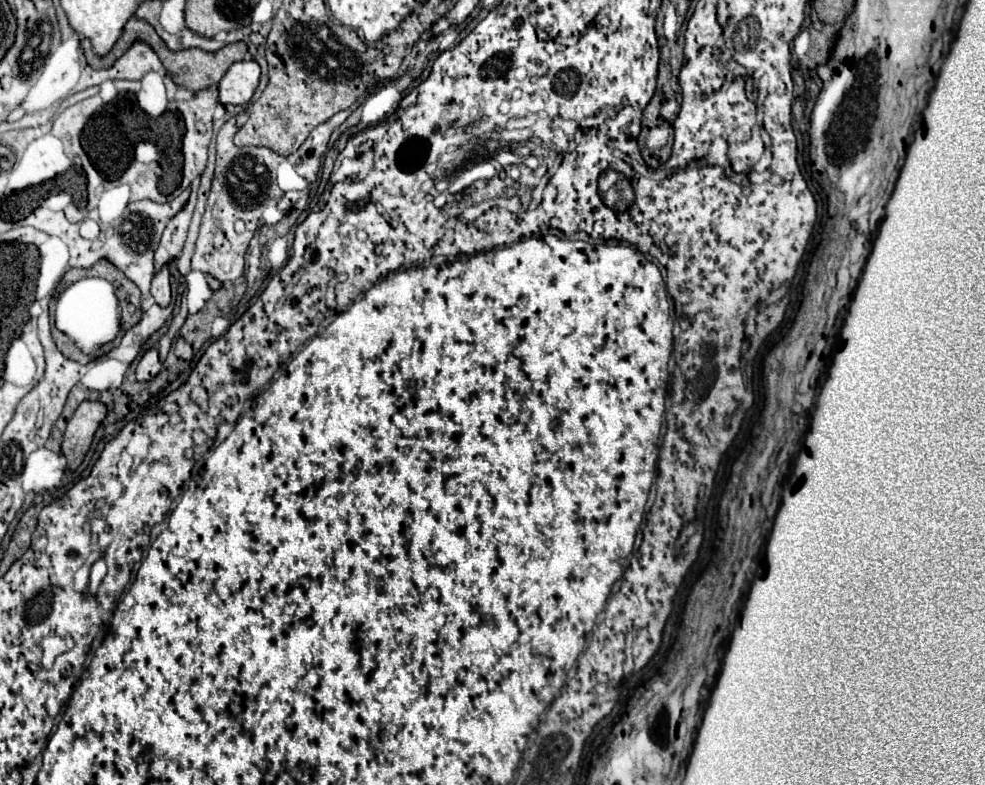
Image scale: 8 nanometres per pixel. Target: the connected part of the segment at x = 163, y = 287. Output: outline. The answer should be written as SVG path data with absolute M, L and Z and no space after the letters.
M163 267L153 277L151 295L153 295L153 299L155 299L157 305L161 305L161 307L167 307L169 305L169 301L171 301L171 289L169 289L169 269L167 267Z

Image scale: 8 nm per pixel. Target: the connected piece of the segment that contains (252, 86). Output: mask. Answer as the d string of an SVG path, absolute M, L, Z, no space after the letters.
M255 59L237 61L229 67L219 83L219 97L223 105L245 105L259 85L261 67Z

